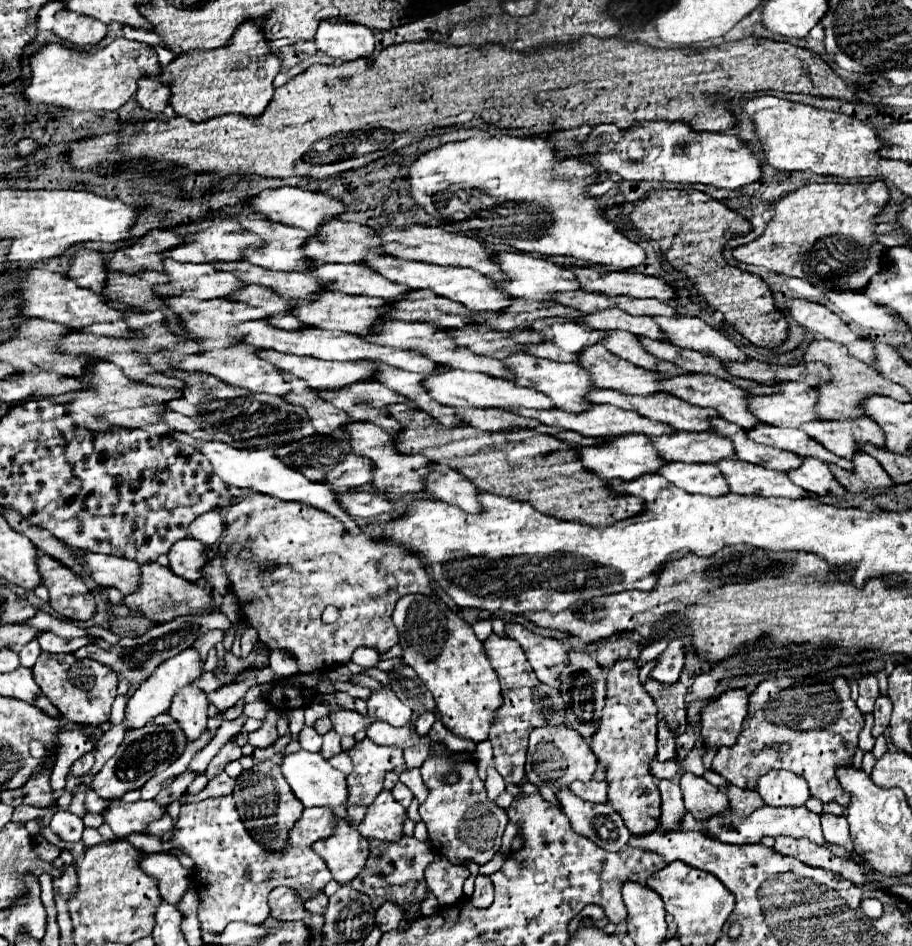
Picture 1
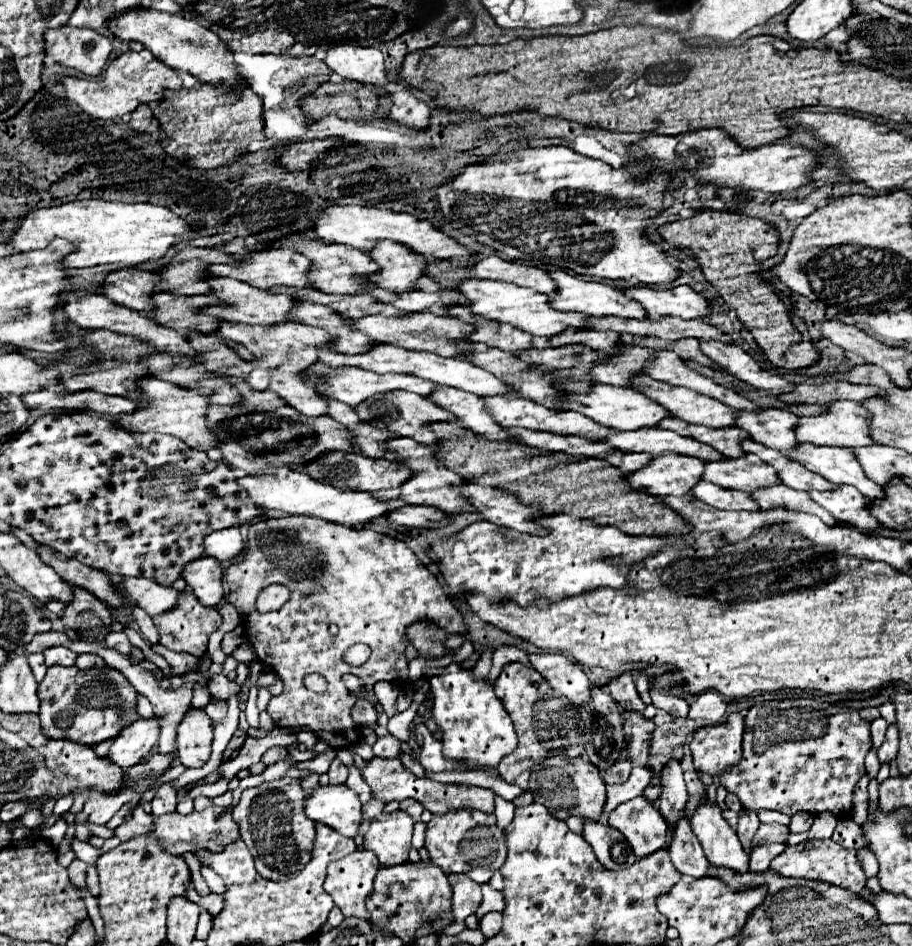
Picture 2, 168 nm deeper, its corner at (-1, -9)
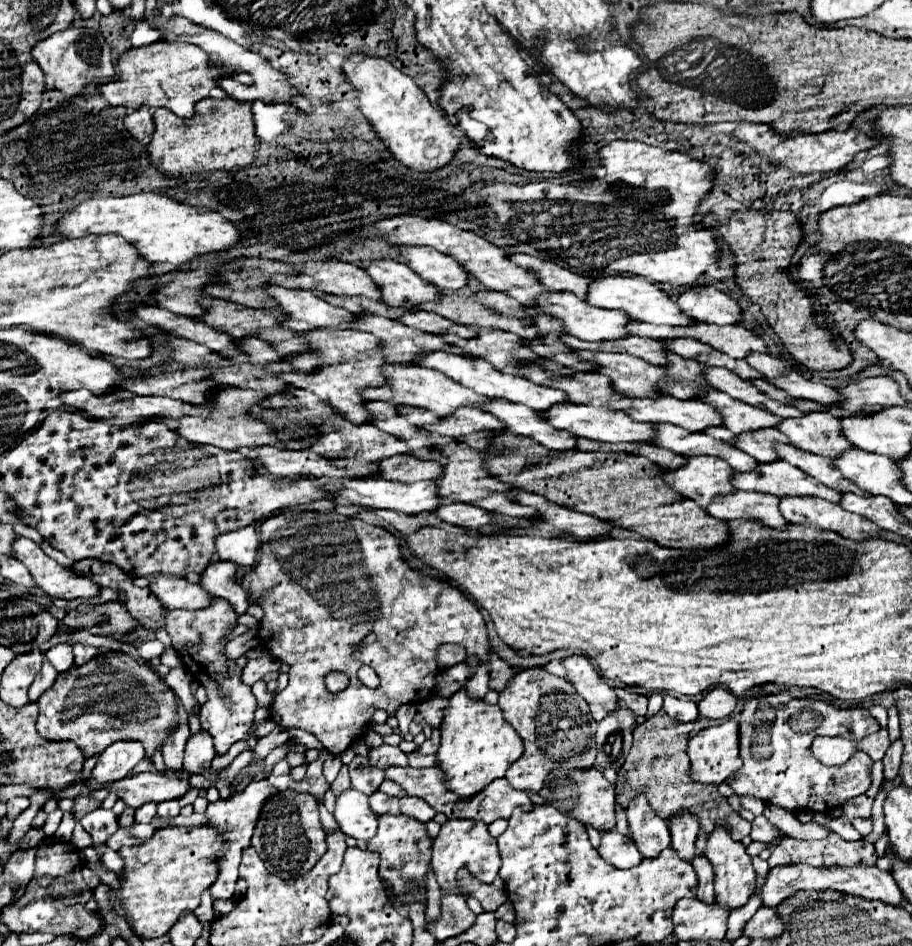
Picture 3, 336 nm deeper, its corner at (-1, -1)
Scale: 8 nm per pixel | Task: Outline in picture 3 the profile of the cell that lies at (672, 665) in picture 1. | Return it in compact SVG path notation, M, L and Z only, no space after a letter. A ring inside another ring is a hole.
M664 695L664 711L676 721L696 721L698 717L696 703L686 703L684 699L676 699L670 695Z

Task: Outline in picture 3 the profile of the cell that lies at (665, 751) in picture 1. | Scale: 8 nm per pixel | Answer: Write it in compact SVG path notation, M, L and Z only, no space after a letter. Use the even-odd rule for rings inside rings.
M678 811L678 815L668 821L668 827L672 833L672 847L678 851L680 859L692 861L692 857L696 855L694 841L700 829L698 817L690 815L690 811Z

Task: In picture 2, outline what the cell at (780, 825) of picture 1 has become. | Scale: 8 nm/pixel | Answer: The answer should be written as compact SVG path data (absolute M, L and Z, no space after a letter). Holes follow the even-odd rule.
M770 823L770 825L760 825L760 829L754 835L754 847L758 843L786 843L790 831L786 825L780 823Z

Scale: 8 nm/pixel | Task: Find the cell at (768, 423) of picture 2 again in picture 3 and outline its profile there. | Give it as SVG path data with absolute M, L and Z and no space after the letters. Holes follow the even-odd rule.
M824 411L782 419L776 429L790 439L790 445L822 457L838 457L842 451L850 449L850 443L842 435L838 417Z

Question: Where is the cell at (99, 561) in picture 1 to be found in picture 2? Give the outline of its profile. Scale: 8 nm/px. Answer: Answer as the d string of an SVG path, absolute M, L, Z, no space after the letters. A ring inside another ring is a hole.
M142 577L124 579L122 589L124 589L124 595L132 599L130 603L142 607L152 617L172 611L178 605L178 595L180 595L174 587L164 587Z

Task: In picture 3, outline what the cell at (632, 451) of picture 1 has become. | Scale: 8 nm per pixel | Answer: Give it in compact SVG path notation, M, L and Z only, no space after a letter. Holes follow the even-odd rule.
M694 455L686 457L686 463L678 469L668 469L662 473L662 479L680 493L696 501L700 507L706 507L714 495L730 493L734 487L730 485L732 467L712 455Z

